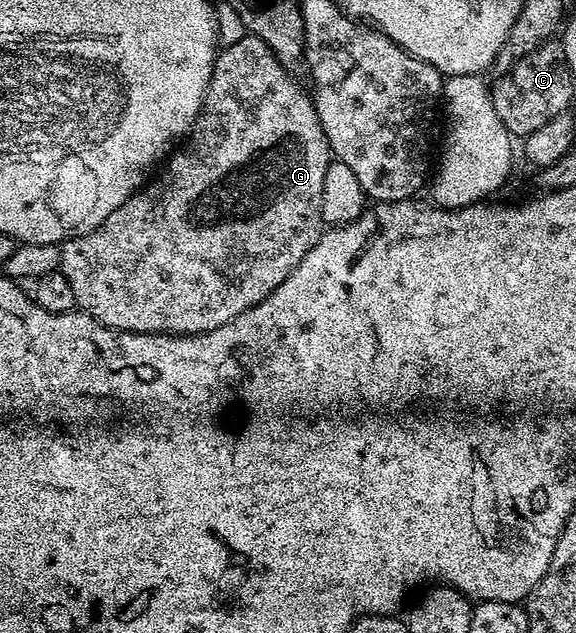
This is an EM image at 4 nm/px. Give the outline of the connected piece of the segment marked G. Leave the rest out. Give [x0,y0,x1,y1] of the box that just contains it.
[60,36,331,334]

